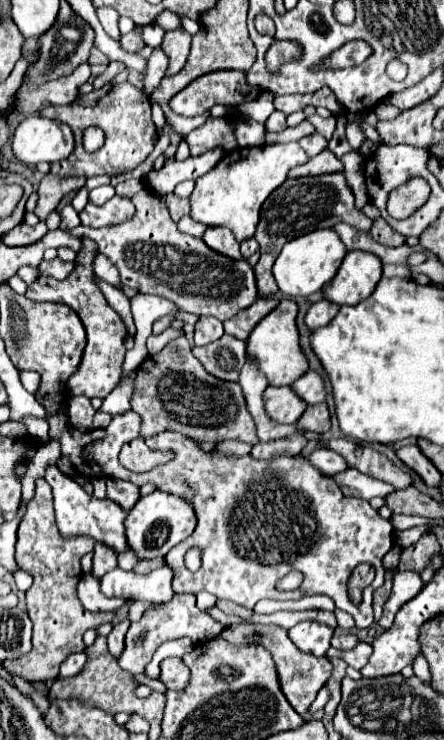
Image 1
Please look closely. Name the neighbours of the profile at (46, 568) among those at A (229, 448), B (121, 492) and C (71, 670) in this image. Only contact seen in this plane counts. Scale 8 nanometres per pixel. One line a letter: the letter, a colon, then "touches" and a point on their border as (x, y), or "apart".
A: apart
B: apart
C: touches (66, 659)

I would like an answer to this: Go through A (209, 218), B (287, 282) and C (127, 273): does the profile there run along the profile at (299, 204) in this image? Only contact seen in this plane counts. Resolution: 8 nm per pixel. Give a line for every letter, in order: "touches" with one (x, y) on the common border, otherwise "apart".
A: touches (262, 205)
B: touches (282, 247)
C: touches (255, 283)

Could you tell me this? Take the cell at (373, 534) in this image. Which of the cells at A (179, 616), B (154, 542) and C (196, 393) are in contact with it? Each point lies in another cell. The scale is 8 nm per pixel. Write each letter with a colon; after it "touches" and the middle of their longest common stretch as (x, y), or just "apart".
A: touches (184, 593)
B: touches (194, 514)
C: touches (175, 431)

